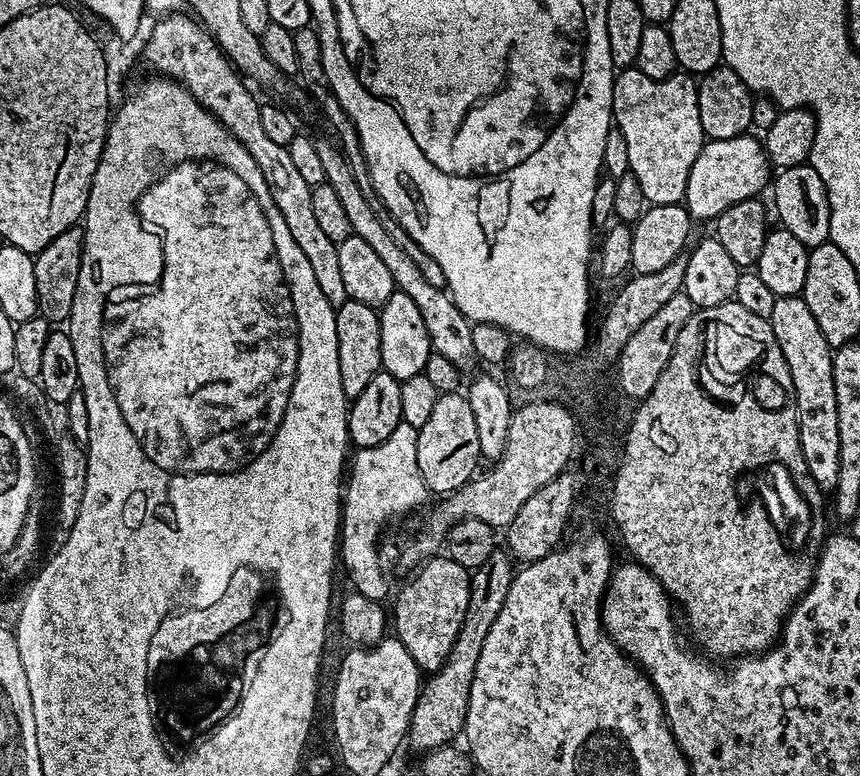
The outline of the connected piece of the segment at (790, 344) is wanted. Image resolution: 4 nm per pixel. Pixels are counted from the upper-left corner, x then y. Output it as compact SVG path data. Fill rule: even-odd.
M803 295L776 299L771 321L794 386L802 458L806 458L810 478L814 478L820 491L831 493L838 482L838 402L834 402L833 349L822 338L822 330L818 330L818 322L814 322L814 314L810 314Z

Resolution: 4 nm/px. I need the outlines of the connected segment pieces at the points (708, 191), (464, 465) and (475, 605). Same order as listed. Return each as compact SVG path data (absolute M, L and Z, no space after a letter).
M752 134L735 136L729 140L708 140L704 149L694 158L694 166L690 166L690 178L686 186L686 194L683 203L686 205L688 215L693 221L708 220L715 221L716 217L721 216L731 204L737 204L743 200L750 200L761 195L760 191L767 189L770 184L770 165L768 155L764 152L763 143L756 140Z
M445 392L434 402L434 411L426 426L417 434L418 469L429 493L451 494L473 479L476 463L481 463L478 446L478 430L474 423L474 410L470 410L467 395L460 392Z
M495 550L486 562L471 573L470 602L466 602L466 618L458 630L458 638L446 662L442 662L440 669L423 681L420 697L410 718L406 740L409 745L412 743L420 754L451 745L455 741L452 739L463 733L466 710L470 702L470 686L474 682L474 670L478 670L478 657L482 654L486 634L490 634L490 626L494 626L506 602L506 594L510 594L514 575L512 564L514 565L513 557L507 551Z

